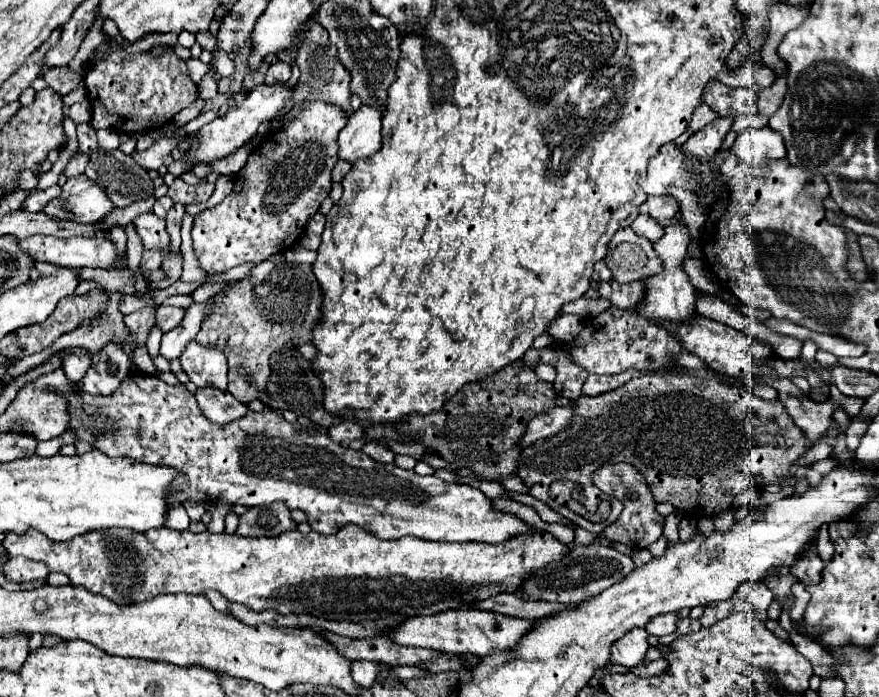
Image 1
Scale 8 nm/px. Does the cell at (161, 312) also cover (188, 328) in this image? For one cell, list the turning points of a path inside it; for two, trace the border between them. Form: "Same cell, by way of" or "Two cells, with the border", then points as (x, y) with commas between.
Two cells, with the border (164, 334), (172, 331), (181, 323), (186, 309)

